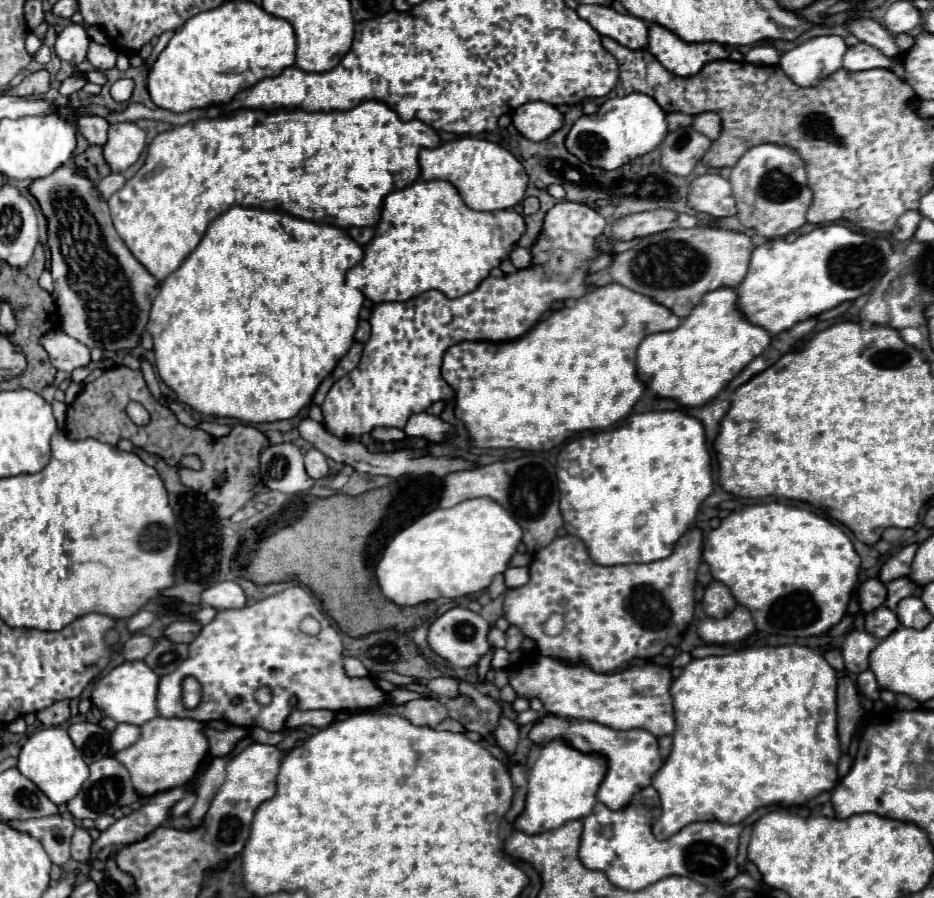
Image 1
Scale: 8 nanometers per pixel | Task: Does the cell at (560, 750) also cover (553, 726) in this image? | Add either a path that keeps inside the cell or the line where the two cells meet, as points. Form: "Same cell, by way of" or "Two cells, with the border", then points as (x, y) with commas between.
Two cells, with the border (539, 746), (547, 740), (561, 737), (572, 747), (584, 753), (600, 753), (600, 755), (603, 755), (607, 759), (607, 773), (598, 789), (597, 802)

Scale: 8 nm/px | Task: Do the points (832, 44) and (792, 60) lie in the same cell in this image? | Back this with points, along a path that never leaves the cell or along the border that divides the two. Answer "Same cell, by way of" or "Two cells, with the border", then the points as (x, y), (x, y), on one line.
Same cell, by way of (812, 56)

